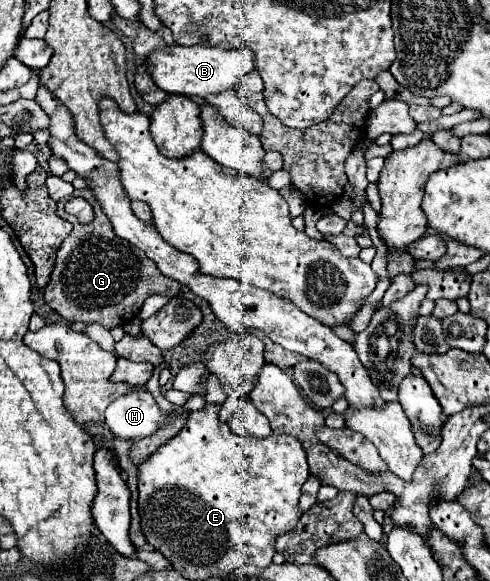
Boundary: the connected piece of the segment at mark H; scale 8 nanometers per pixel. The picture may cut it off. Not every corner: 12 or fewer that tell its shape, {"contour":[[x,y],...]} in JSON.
{"contour":[[137,386],[107,406],[109,430],[125,440],[157,432],[167,414]]}

